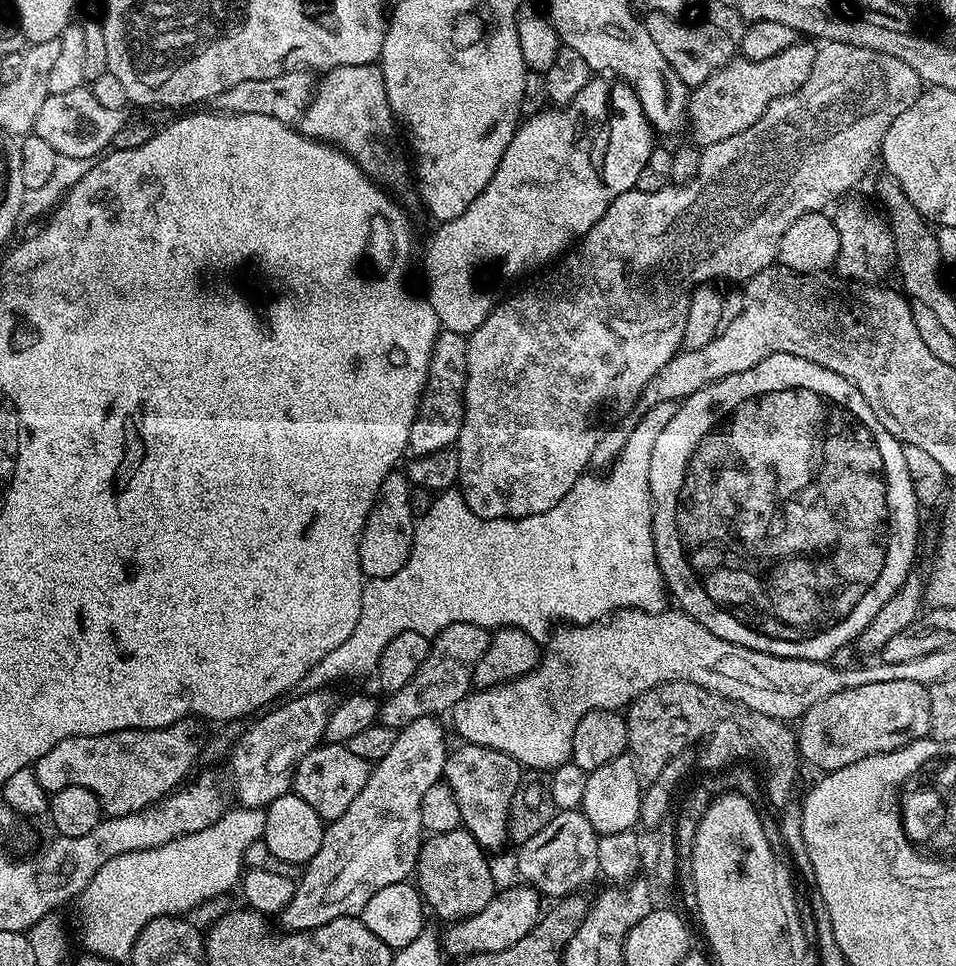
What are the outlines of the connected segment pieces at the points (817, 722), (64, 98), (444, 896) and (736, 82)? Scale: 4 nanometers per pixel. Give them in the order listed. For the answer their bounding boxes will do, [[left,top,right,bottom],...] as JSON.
[[795,680,930,773],[32,86,126,158],[414,827,497,922],[687,42,817,149]]

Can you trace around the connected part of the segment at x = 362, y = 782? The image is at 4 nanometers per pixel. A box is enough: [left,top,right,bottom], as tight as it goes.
[291,743,370,822]

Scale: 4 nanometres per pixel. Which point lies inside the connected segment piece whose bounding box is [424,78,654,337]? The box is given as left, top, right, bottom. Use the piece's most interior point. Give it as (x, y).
(564, 166)

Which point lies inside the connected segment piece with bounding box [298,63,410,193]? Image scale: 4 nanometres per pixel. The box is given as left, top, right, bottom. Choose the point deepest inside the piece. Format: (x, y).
(349, 110)

